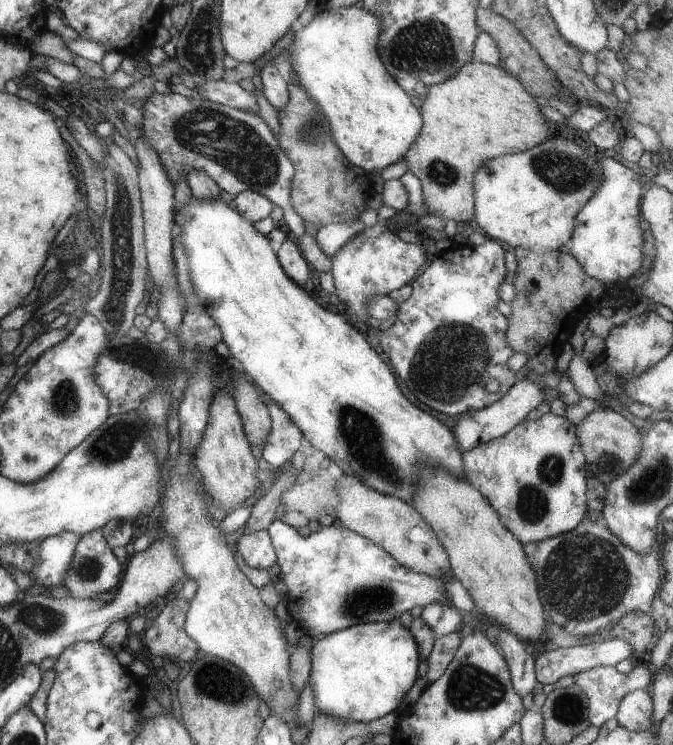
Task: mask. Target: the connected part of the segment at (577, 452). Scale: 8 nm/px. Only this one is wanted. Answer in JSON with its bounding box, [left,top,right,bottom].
[462,413,587,545]

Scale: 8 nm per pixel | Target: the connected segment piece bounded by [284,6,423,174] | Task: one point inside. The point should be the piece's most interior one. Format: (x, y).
(334, 58)

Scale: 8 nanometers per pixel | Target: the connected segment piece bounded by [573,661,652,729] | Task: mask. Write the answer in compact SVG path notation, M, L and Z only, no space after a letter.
M643 661L634 663L631 671L627 674L619 673L613 666L596 666L591 670L583 670L573 676L574 684L577 684L588 700L588 721L591 726L601 728L604 722L613 718L617 712L619 701L628 692L635 689L646 689L651 683L652 672Z

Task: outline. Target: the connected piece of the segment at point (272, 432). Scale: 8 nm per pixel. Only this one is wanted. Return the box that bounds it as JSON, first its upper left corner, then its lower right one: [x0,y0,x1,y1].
[260,394,303,468]

